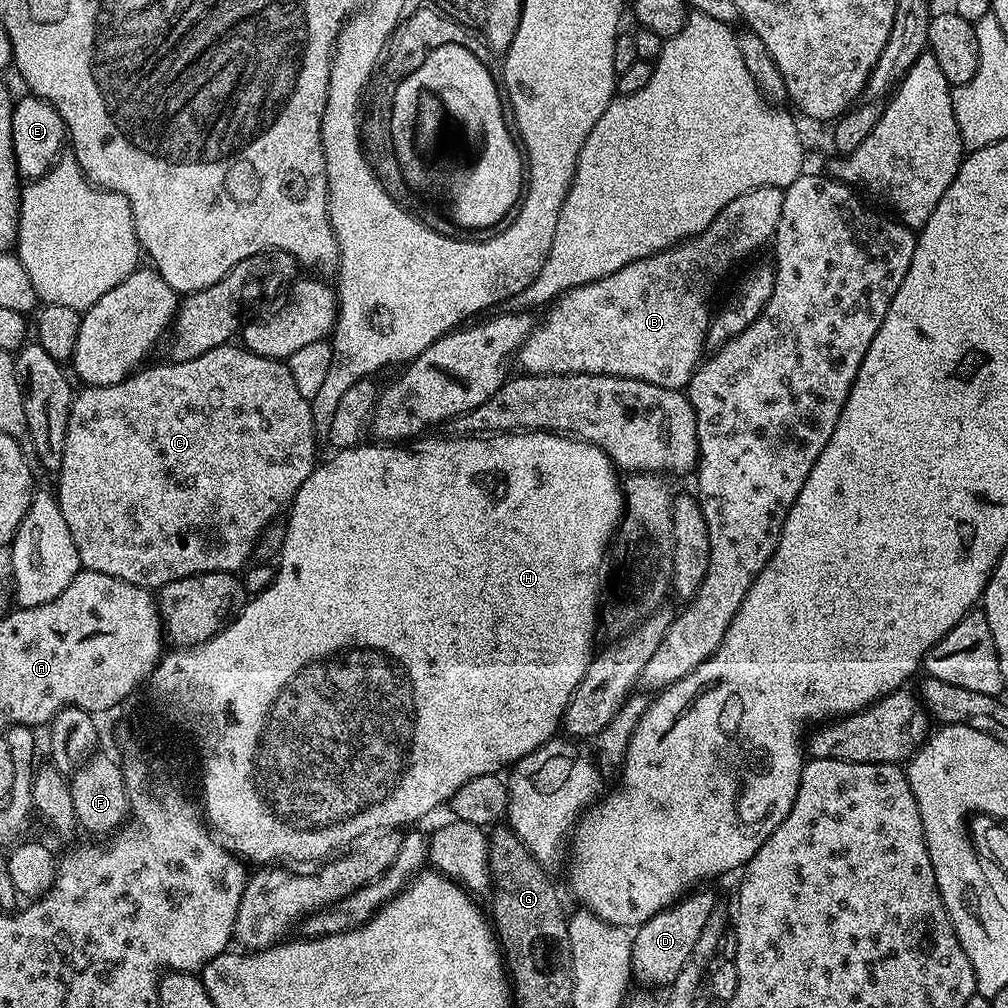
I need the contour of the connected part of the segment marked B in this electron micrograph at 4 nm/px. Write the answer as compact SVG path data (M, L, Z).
M783 188L750 190L721 210L705 232L658 254L638 258L638 262L630 262L630 266L622 266L622 270L606 278L561 293L547 305L544 325L533 327L518 349L518 364L520 360L524 367L521 369L530 376L621 376L663 388L687 389L706 352L712 283L726 275L735 260L746 259L775 237L778 218L782 218L783 197Z

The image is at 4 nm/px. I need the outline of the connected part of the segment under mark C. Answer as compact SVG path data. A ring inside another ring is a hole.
M229 342L214 350L206 350L206 354L186 362L163 362L153 368L145 367L119 380L117 384L101 388L88 386L83 389L85 392L75 393L58 471L60 485L55 485L54 491L60 502L62 518L66 518L66 526L70 526L70 538L74 538L74 546L78 546L78 558L87 571L110 574L149 590L159 590L163 584L203 572L239 573L253 559L257 545L269 531L268 523L291 505L296 491L316 467L318 433L312 417L312 405L309 400L302 398L287 363L259 356L243 346L235 348L234 345Z

